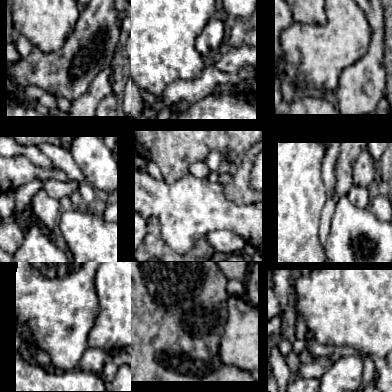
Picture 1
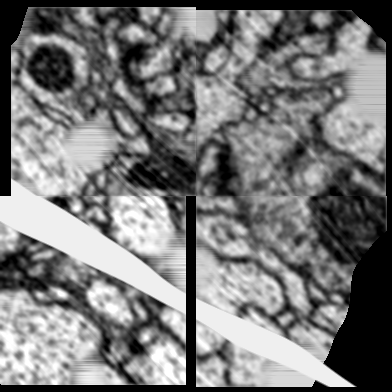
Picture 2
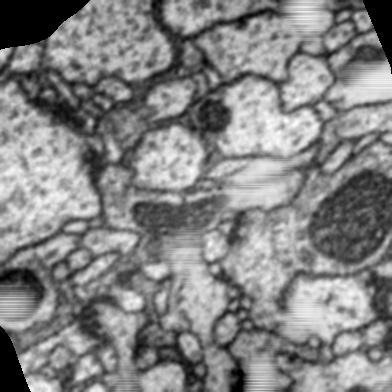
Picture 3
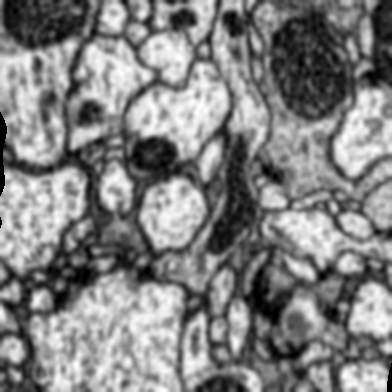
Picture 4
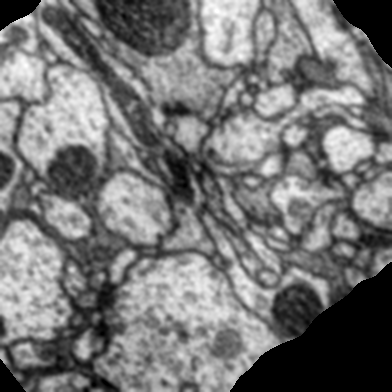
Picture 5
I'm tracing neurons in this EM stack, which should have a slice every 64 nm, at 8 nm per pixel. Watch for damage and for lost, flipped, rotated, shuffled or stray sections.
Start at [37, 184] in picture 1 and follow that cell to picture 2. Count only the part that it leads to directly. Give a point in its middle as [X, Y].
[133, 33]

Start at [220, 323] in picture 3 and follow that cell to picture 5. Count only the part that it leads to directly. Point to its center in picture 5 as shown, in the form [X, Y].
[276, 101]

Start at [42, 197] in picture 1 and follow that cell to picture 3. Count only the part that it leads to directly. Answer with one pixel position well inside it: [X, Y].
[88, 368]

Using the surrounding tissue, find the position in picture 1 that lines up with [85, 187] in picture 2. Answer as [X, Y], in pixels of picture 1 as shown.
[26, 108]

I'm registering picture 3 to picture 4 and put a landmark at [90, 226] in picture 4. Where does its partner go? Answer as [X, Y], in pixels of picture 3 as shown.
[118, 95]

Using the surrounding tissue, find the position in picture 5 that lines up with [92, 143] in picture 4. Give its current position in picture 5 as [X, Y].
[11, 189]

